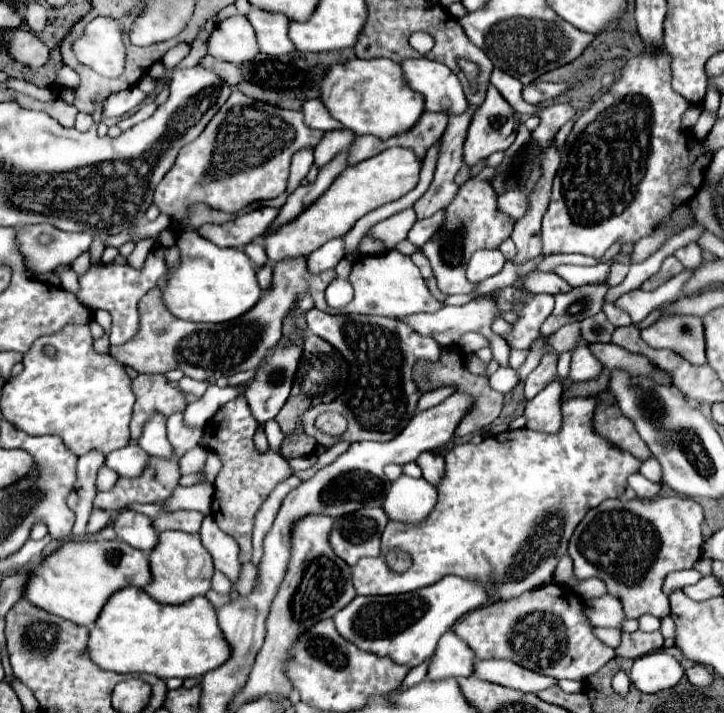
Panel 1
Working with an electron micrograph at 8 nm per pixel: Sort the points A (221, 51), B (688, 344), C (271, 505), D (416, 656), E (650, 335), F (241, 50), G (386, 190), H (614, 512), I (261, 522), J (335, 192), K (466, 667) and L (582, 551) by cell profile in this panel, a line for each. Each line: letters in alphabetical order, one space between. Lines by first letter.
A F
B E
C I
D
G J
H L
K

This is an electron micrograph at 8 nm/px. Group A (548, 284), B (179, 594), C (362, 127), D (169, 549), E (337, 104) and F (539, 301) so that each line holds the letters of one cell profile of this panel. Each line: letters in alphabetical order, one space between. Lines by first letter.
A
B D
C E
F

